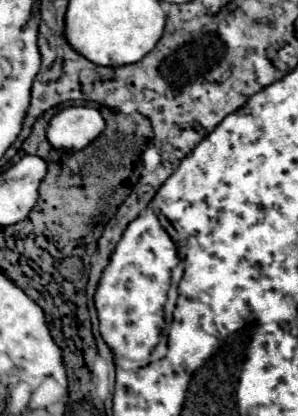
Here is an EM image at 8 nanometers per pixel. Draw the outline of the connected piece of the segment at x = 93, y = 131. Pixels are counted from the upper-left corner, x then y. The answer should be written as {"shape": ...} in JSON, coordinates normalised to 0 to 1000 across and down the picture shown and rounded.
{"shape":[[[242,252],[201,262],[168,286],[154,334],[195,363],[268,363],[322,334],[349,305],[356,296],[329,262]]]}

